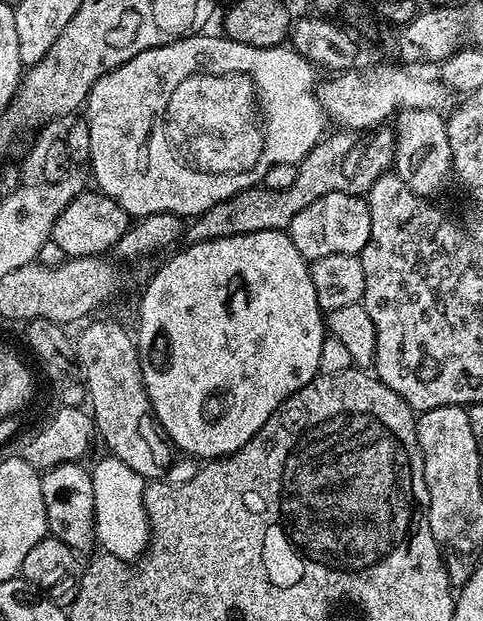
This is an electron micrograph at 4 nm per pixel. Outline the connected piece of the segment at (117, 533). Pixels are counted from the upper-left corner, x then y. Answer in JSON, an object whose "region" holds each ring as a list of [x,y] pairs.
{"region":[[[105,455],[97,466],[92,466],[91,472],[95,491],[96,544],[121,561],[136,562],[151,540],[149,517],[145,513],[146,478],[131,471],[127,463],[112,455]]]}

